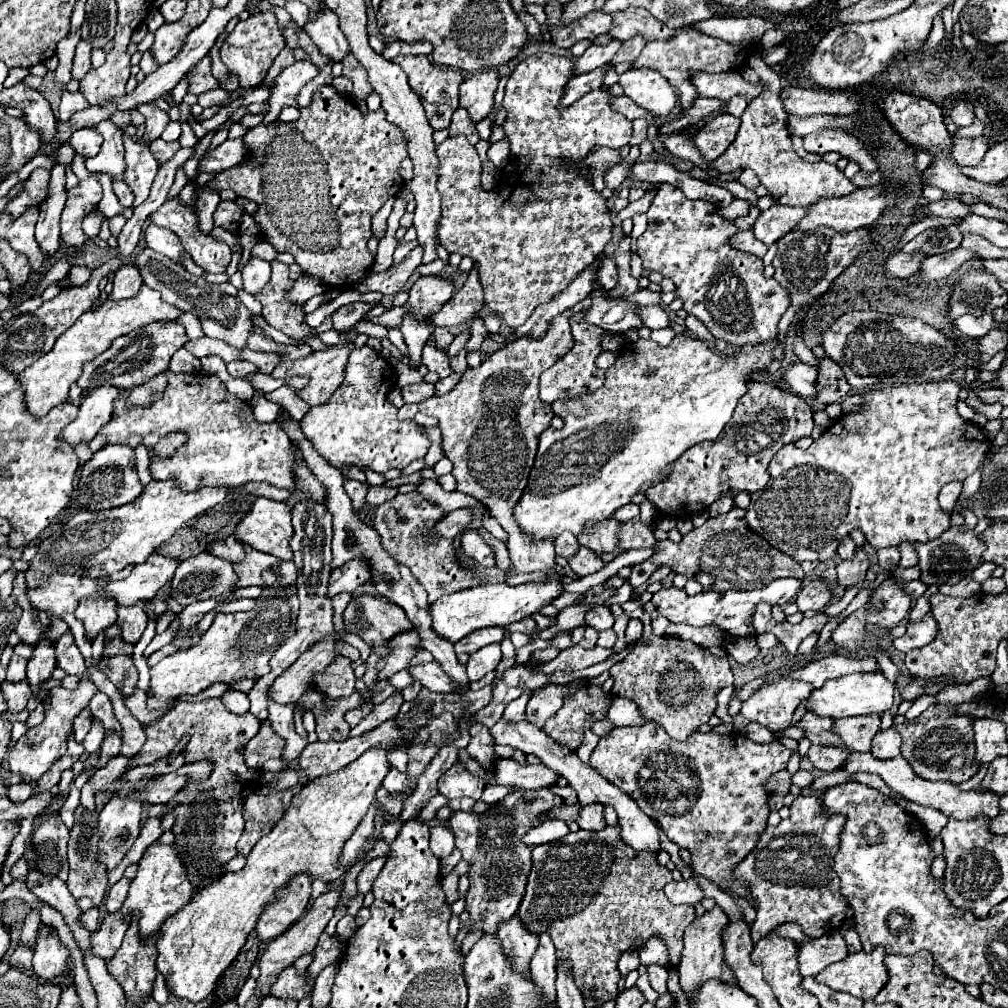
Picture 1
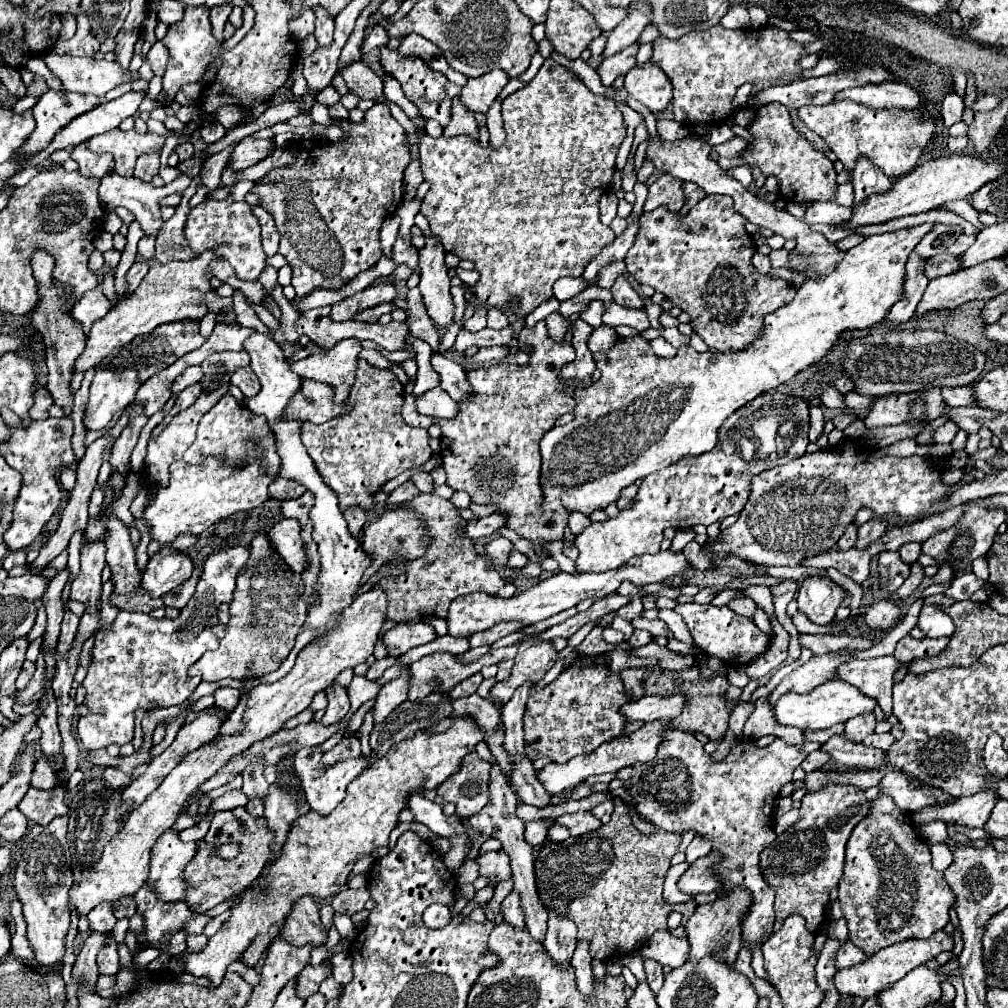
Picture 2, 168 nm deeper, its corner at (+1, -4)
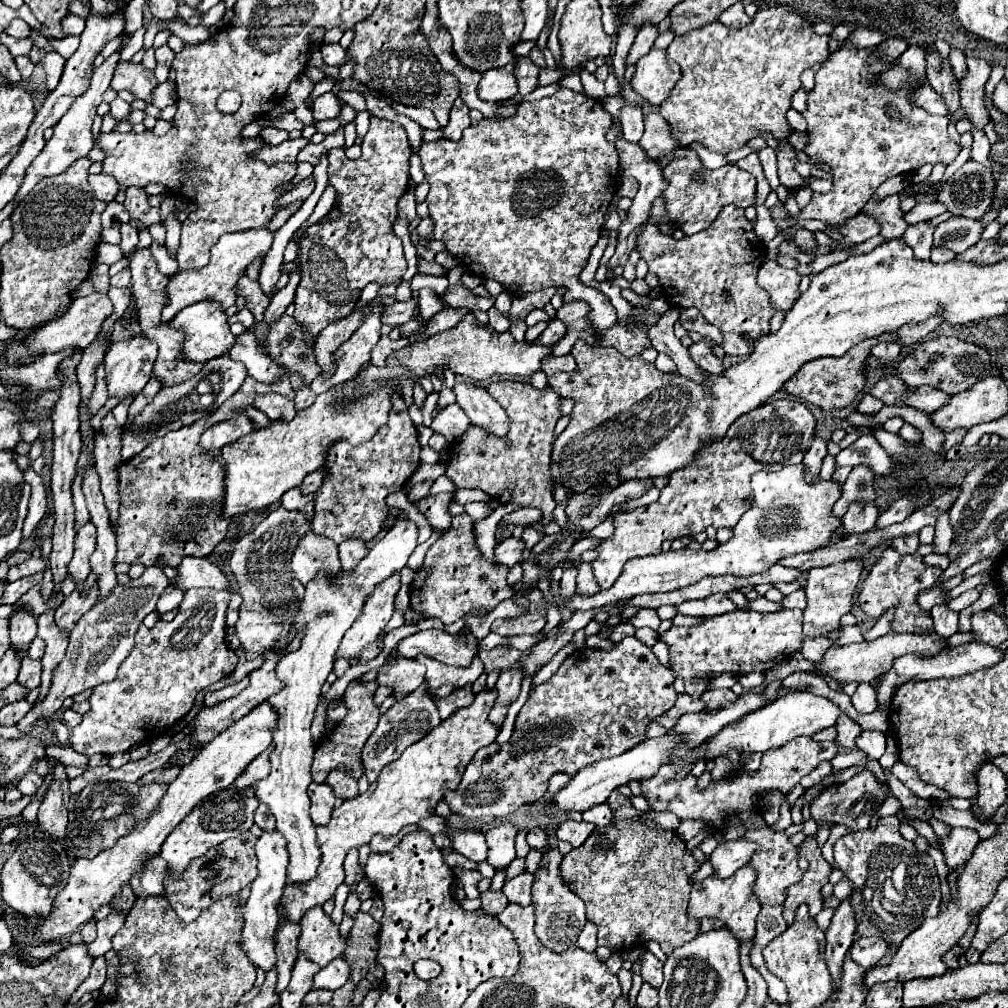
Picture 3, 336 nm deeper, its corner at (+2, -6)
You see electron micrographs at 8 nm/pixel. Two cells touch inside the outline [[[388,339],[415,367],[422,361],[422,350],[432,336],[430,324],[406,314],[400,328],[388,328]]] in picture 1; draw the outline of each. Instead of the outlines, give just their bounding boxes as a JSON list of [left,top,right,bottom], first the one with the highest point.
[[400,314,433,367],[388,328,408,358]]

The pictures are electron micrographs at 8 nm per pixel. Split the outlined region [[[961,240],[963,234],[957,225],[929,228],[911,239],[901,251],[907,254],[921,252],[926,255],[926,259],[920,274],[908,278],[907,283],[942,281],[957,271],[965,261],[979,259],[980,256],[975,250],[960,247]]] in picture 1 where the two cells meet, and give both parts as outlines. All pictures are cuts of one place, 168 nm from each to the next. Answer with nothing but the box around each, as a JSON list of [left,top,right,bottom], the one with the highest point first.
[[901,225,963,256],[907,247,979,283]]

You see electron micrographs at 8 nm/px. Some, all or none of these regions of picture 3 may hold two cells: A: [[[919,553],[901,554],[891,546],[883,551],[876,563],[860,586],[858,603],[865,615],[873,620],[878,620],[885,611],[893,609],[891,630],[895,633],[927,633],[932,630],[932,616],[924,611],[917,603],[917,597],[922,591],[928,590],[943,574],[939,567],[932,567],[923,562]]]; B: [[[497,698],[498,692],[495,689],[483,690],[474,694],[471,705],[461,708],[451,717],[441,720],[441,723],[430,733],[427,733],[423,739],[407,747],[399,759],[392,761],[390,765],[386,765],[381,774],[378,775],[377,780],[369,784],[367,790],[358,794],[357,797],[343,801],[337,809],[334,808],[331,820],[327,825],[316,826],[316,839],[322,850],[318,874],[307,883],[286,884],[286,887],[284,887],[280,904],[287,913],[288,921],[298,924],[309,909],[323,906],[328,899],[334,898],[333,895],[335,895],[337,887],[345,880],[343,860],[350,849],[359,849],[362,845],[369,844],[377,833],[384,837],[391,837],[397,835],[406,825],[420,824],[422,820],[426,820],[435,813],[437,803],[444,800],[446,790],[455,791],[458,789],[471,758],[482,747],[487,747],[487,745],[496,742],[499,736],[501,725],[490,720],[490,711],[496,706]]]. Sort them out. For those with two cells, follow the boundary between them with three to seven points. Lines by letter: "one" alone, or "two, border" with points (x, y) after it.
A: one
B: one

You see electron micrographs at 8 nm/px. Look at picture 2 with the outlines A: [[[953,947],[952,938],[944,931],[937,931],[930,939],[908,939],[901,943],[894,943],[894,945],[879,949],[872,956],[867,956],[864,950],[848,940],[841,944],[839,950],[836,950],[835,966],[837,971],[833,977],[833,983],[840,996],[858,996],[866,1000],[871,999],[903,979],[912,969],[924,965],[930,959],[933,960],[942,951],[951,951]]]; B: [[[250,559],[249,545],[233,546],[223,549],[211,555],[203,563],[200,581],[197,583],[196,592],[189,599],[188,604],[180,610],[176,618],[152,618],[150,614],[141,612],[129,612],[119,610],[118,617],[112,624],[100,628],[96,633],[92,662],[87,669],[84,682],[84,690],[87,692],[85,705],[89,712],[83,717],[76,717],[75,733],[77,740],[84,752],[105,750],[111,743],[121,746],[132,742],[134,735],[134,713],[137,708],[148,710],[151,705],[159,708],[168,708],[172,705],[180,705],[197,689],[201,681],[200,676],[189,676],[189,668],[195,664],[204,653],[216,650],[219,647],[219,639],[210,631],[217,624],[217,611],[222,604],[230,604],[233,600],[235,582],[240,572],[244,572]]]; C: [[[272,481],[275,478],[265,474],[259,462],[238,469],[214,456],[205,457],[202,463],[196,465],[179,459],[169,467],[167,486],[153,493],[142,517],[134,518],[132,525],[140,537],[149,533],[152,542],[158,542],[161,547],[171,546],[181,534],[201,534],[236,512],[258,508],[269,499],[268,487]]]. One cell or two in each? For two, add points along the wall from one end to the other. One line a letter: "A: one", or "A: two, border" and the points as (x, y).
A: two, border (867, 958), (857, 964), (837, 969)
B: one
C: one

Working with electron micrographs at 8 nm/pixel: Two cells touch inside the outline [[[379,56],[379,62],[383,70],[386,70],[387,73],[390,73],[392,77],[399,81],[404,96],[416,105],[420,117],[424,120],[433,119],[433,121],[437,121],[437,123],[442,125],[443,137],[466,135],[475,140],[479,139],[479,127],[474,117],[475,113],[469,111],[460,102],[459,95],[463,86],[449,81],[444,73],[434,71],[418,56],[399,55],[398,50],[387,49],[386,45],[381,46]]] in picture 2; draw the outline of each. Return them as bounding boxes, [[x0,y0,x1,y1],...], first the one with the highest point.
[[379,45,463,128],[443,96,479,140]]

